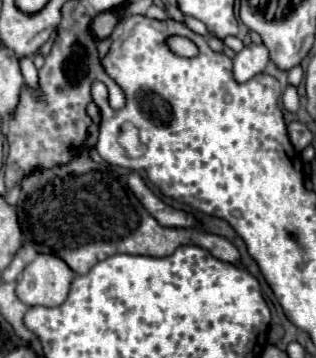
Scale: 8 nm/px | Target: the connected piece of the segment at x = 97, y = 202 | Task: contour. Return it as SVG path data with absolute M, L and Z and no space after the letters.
M87 152L77 154L65 166L53 170L35 170L21 182L17 200L17 216L23 238L37 250L47 250L59 256L75 274L87 274L95 260L105 260L115 252L143 254L163 258L175 252L181 244L195 244L209 250L215 258L239 264L237 248L223 236L201 232L195 228L163 228L135 198L129 188L123 188L125 174L117 166L97 164Z

